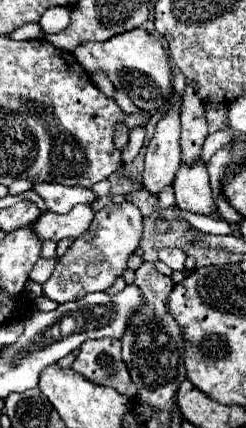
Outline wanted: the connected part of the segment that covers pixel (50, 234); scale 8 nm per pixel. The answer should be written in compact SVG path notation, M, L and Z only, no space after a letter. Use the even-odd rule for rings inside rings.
M78 204L68 214L44 212L38 218L34 228L38 228L38 234L42 236L42 240L52 238L54 242L58 242L62 238L68 238L68 236L76 238L82 232L86 232L92 218L94 218L94 204Z

